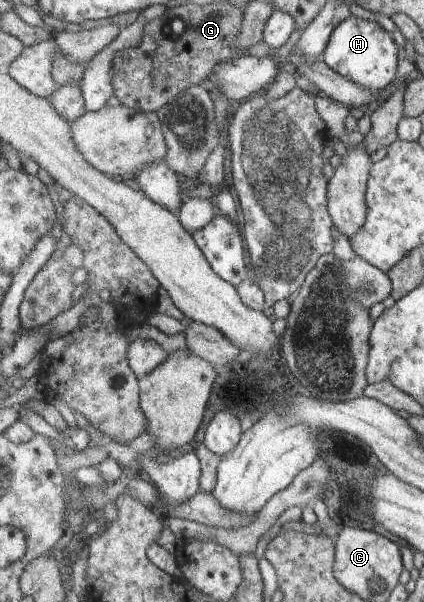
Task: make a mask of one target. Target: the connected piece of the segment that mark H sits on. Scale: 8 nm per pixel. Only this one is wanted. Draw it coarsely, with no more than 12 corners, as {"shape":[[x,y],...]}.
{"shape":[[351,16],[321,58],[372,92],[397,84],[399,46],[378,21]]}

